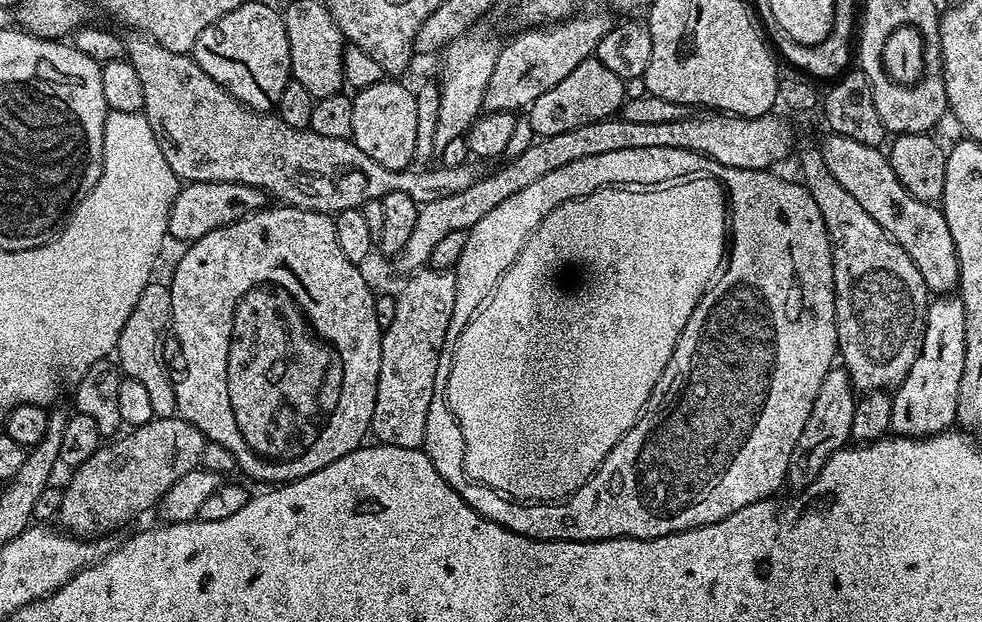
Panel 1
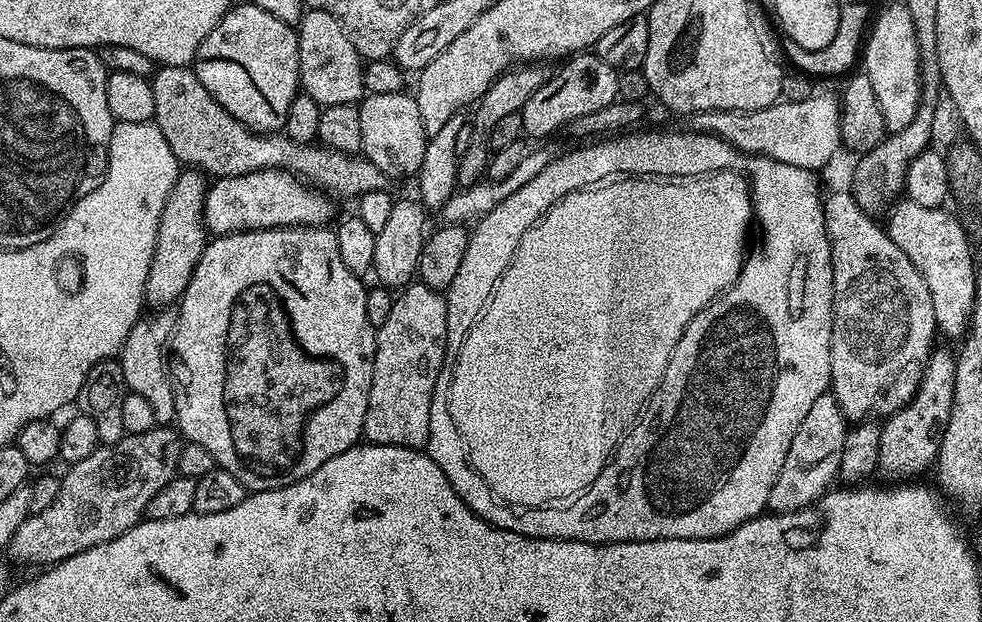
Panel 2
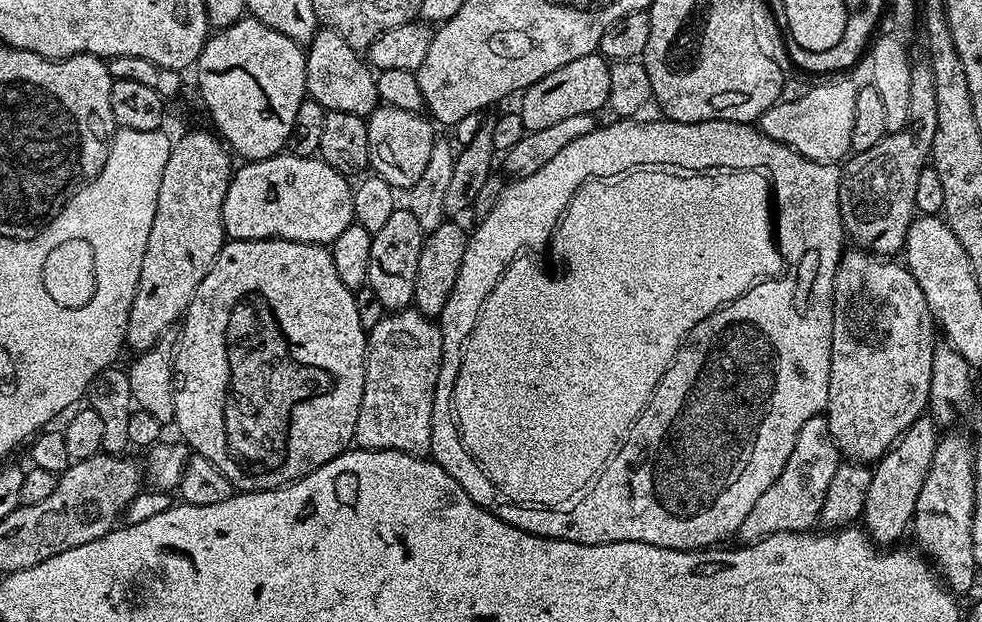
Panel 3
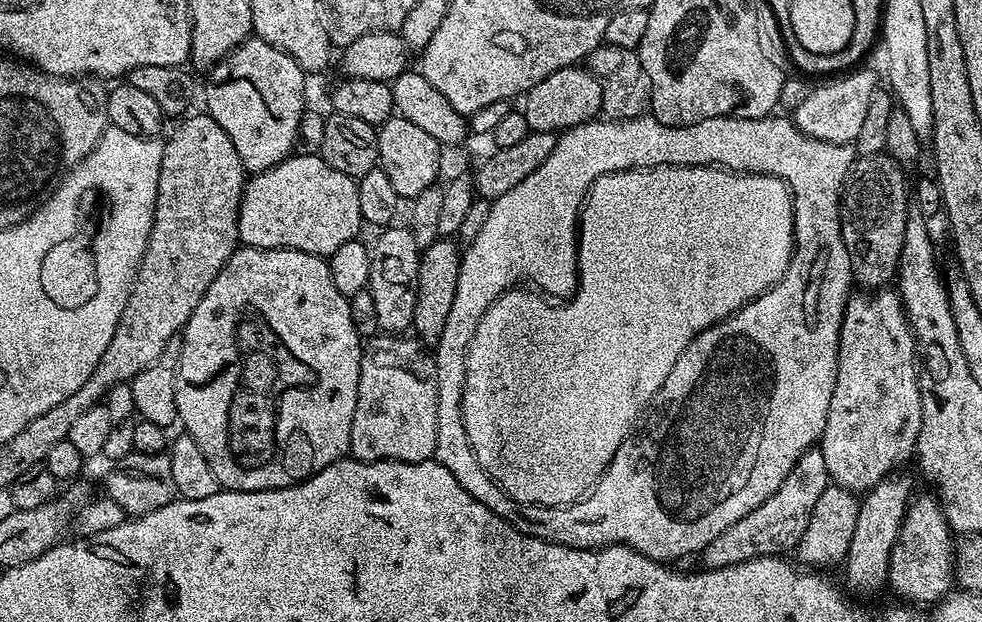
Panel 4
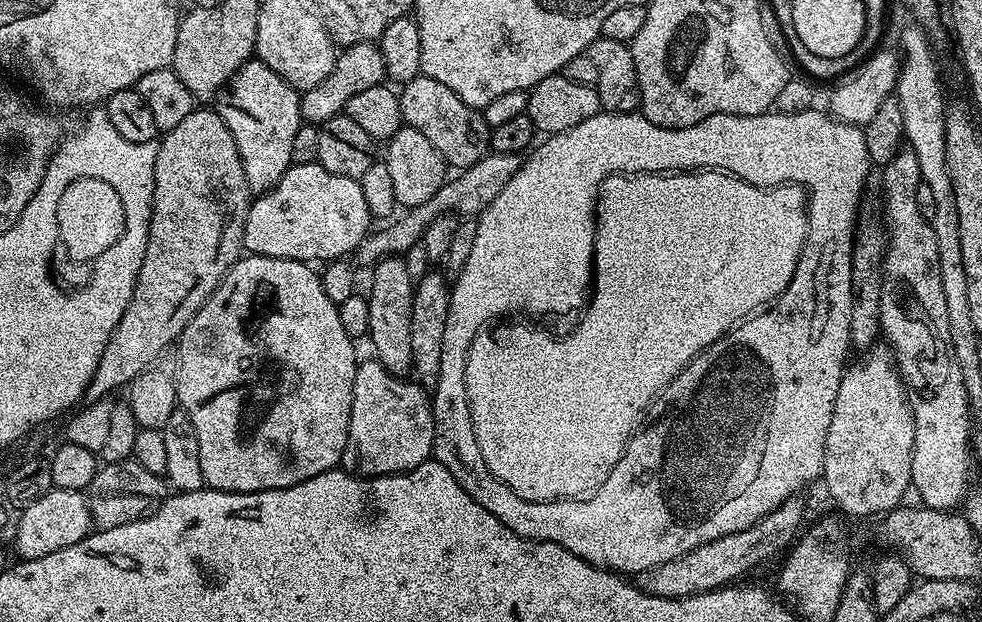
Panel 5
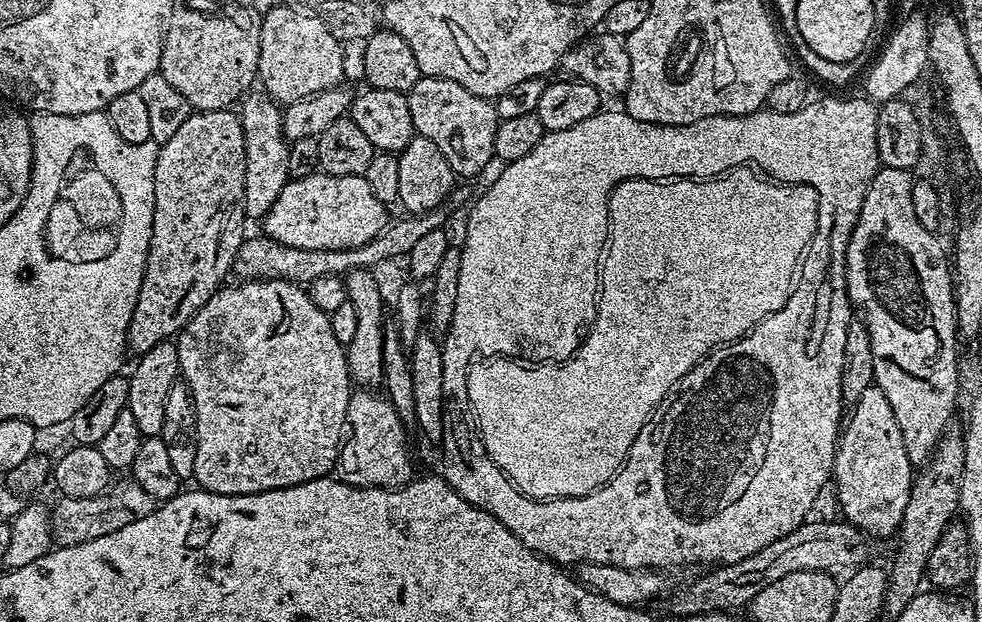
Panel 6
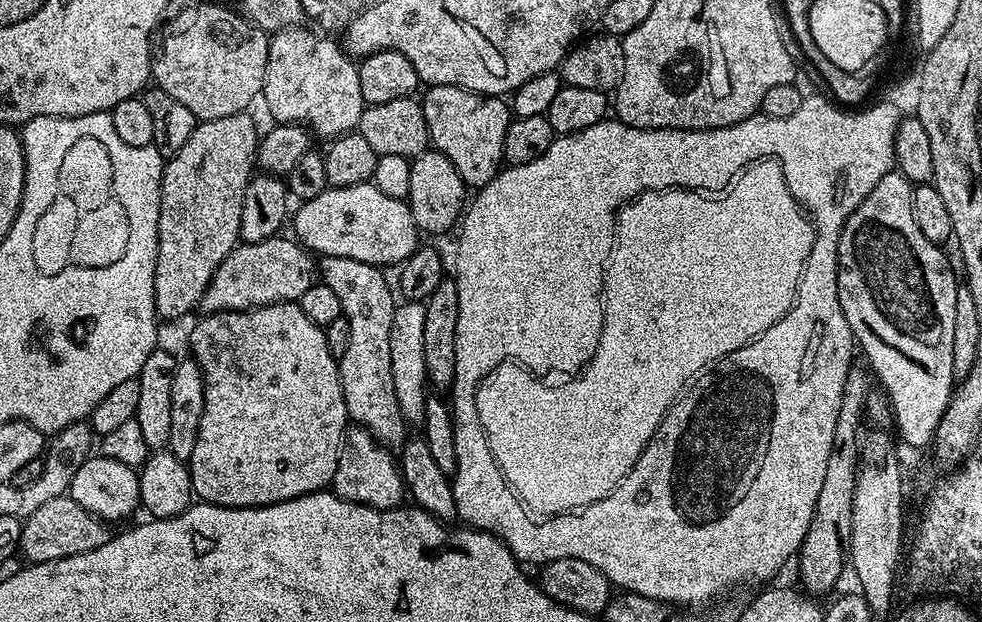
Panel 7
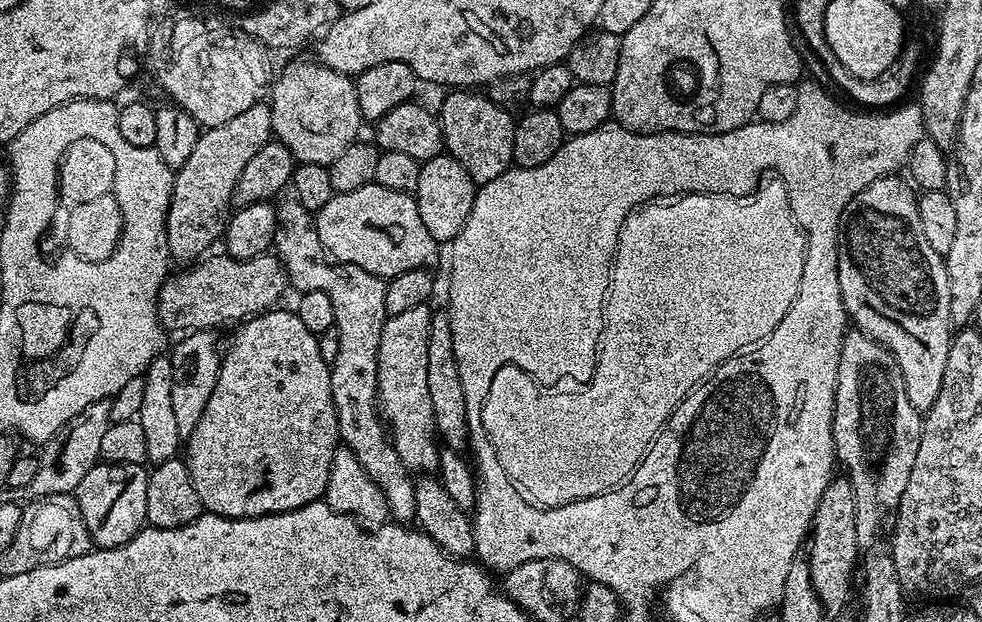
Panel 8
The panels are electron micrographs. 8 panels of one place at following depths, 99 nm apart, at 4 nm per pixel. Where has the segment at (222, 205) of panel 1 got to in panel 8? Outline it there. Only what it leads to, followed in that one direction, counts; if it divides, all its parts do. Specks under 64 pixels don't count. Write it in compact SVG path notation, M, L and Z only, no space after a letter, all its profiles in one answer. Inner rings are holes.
M375 182L362 190L337 192L315 213L318 238L325 253L342 264L353 264L370 274L391 278L410 270L427 269L436 260L438 242L418 214L415 195L386 190Z

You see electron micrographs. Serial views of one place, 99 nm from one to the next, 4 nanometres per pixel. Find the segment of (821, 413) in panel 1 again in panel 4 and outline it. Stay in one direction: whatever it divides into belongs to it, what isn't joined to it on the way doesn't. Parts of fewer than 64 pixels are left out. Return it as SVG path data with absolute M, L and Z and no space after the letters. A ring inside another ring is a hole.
M813 446L802 454L802 458L798 458L794 470L786 474L786 482L782 482L782 486L778 486L778 490L774 490L774 494L770 494L770 498L766 498L762 506L758 506L758 510L750 510L746 518L738 518L738 522L734 522L730 530L722 530L722 534L718 534L714 542L704 547L703 567L734 566L750 558L791 553L806 531L806 522L810 522L810 514L818 498L822 498L822 490L826 490L829 483L826 458L820 453L819 447Z

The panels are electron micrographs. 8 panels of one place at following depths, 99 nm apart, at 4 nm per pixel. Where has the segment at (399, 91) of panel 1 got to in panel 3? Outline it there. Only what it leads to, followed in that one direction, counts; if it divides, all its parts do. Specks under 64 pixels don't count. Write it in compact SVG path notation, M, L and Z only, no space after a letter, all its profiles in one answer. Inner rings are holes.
M389 104L375 108L366 118L370 138L371 171L382 177L397 190L407 190L422 178L426 162L430 162L430 150L434 150L438 139L437 129L427 115L410 110L398 110ZM433 128L433 129L432 129Z

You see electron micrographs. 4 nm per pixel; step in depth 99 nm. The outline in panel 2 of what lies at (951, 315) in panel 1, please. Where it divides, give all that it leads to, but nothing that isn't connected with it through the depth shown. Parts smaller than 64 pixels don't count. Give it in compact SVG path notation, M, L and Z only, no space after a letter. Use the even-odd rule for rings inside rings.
M937 347L928 359L922 382L902 410L887 417L880 424L880 445L878 458L879 471L885 472L892 482L908 482L920 478L924 471L931 469L936 462L936 455L942 446L942 434L946 434L946 422L950 422L950 406L954 402L954 374L956 357L950 351Z

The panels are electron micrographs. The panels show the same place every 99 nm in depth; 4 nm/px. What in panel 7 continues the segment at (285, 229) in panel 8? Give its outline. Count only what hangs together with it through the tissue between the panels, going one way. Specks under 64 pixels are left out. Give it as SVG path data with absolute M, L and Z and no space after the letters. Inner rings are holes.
M340 256L327 257L323 263L323 283L328 284L334 294L338 294L343 319L350 326L350 342L346 346L346 354L338 360L340 385L344 391L348 415L353 421L365 424L369 428L367 431L381 445L403 445L406 440L406 421L400 410L392 377L394 303L392 304L392 292L388 289L388 280L375 264L344 260Z

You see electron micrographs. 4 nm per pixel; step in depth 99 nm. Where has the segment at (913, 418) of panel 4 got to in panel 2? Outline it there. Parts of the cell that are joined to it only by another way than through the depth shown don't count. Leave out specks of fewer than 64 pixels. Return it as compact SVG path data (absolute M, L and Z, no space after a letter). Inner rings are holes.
M851 191L832 192L824 196L824 221L828 231L828 240L832 243L832 345L830 346L832 383L830 395L838 402L844 419L849 422L887 418L898 410L902 410L902 406L906 406L910 402L910 398L914 398L914 394L922 382L922 374L934 351L932 339L937 339L938 336L936 319L934 318L934 302L930 302L930 290L926 290L926 282L922 282L922 274L918 274L918 270L912 265L910 258L906 258L906 254L902 254L902 250L898 250L898 246L894 246L887 231L881 225L879 228L876 225L877 221L873 217L867 216L858 206L858 202L854 202Z

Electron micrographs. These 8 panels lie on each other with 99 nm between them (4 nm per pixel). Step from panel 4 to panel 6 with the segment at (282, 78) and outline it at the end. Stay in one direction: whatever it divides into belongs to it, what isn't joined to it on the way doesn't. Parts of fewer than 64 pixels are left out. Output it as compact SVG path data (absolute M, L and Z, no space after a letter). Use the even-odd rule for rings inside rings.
M249 95L238 108L240 125L244 131L244 199L242 203L247 219L256 220L256 222L263 221L267 216L278 194L282 194L282 190L290 179L288 175L290 144L284 137L281 105L267 95L259 95Z

